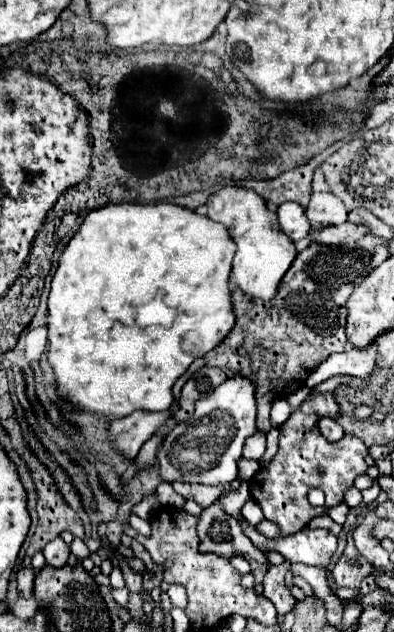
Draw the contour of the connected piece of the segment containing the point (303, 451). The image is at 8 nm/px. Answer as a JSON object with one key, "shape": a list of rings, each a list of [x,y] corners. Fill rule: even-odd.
{"shape":[[[317,392],[317,394],[311,394],[293,414],[291,418],[279,428],[281,432],[281,438],[279,438],[279,450],[275,454],[275,458],[269,462],[269,466],[261,468],[251,480],[249,480],[249,486],[251,486],[251,498],[261,506],[263,514],[267,520],[275,522],[281,530],[283,530],[283,536],[289,536],[289,534],[295,534],[299,530],[303,530],[307,526],[307,522],[315,516],[321,516],[325,514],[327,506],[335,506],[339,502],[343,502],[343,494],[347,488],[353,486],[353,480],[361,474],[367,472],[367,462],[365,462],[365,456],[367,456],[367,446],[357,438],[355,442],[351,442],[349,438],[341,438],[337,442],[327,442],[325,436],[319,432],[319,420],[321,418],[337,418],[339,414],[339,406],[335,402],[335,394],[333,392]],[[309,488],[321,488],[325,492],[325,508],[317,508],[317,506],[311,506],[309,500],[307,500],[307,492]]]}

